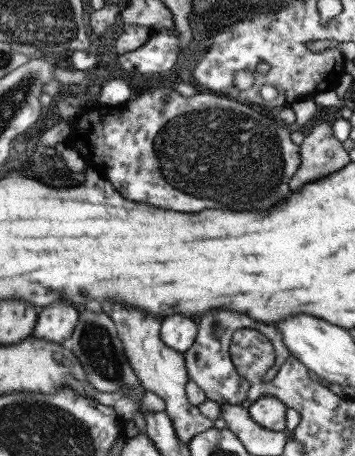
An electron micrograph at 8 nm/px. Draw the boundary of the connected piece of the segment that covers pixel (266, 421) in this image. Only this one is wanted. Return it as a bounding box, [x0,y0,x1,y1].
[248,396,287,432]

